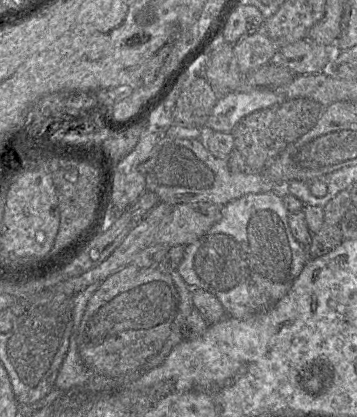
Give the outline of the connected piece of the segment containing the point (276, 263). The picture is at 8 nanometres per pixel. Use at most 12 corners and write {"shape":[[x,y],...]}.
{"shape":[[275,192],[247,194],[177,272],[228,316],[273,307],[309,260]]}

